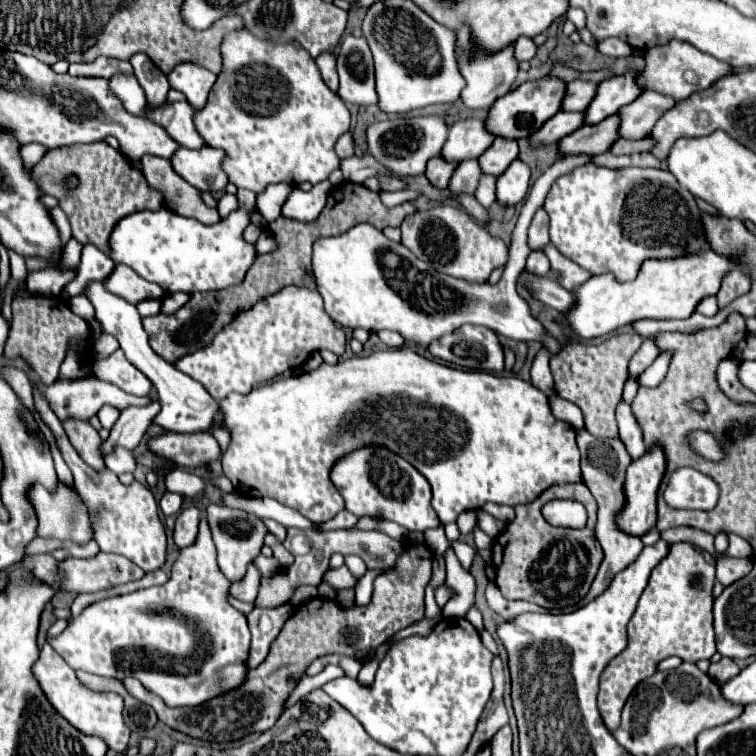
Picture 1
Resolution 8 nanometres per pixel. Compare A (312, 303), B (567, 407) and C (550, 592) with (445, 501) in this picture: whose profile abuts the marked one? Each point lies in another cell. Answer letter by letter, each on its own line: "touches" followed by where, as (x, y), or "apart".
A: touches (254, 387)
B: touches (557, 416)
C: touches (546, 489)

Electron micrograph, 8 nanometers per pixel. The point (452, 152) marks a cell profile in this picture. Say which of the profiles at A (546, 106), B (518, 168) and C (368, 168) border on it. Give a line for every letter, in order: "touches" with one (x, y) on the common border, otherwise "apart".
A: touches (487, 130)
B: apart
C: apart

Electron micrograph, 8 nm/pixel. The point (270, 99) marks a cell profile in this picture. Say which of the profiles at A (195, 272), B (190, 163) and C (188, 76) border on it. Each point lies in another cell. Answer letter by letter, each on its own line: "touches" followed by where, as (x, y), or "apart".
A: touches (248, 190)
B: touches (223, 160)
C: touches (208, 95)

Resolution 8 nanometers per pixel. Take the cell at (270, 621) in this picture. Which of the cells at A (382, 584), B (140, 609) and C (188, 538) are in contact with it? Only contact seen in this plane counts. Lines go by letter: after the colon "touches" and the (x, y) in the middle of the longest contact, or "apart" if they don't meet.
A: touches (273, 640)
B: touches (249, 642)
C: apart

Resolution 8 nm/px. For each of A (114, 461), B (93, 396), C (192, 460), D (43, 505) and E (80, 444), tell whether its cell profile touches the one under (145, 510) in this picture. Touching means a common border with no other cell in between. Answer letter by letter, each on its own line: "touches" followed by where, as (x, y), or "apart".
A: touches (112, 471)
B: touches (47, 403)
C: apart
D: touches (82, 497)
E: touches (77, 452)

